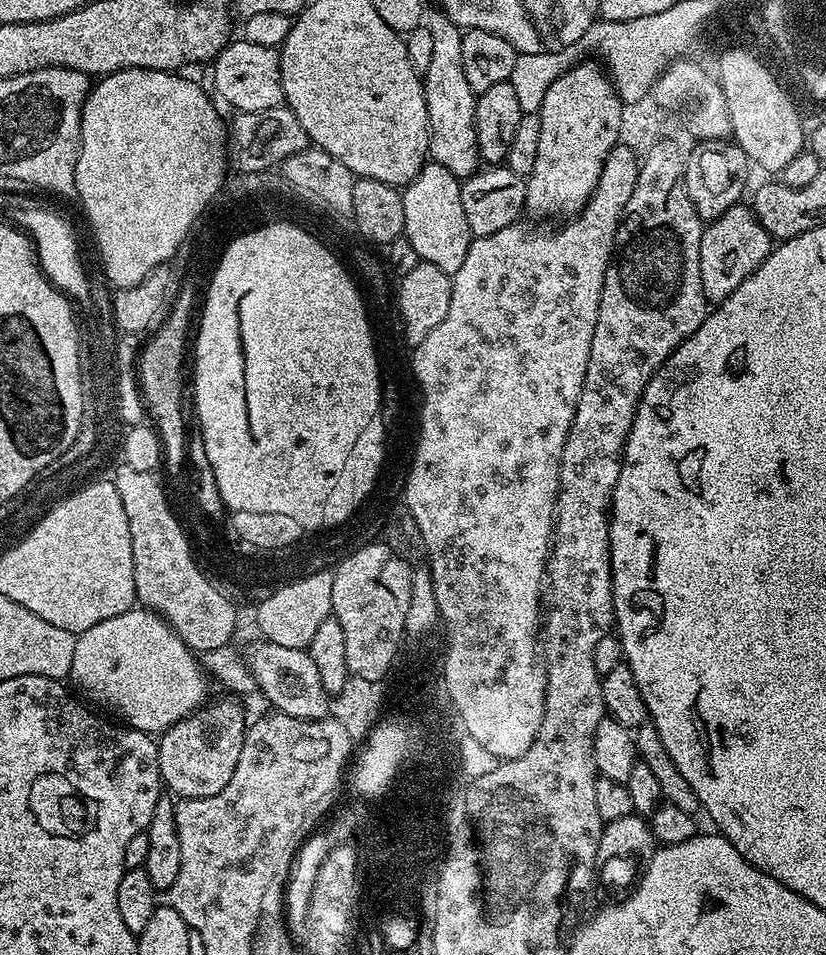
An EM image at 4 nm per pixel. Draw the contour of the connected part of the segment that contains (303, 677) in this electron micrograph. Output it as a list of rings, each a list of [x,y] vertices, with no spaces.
[[[260,638],[246,650],[246,663],[259,695],[264,695],[272,703],[271,707],[287,716],[302,720],[323,720],[329,715],[329,693],[325,692],[318,668],[302,648],[278,646],[274,642]]]

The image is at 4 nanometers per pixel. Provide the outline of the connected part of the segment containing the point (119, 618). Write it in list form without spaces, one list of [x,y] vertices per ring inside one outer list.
[[[133,606],[129,612],[106,618],[106,622],[98,622],[98,626],[90,626],[90,630],[79,633],[70,676],[80,683],[86,695],[108,708],[116,708],[121,716],[119,719],[127,727],[149,734],[163,734],[186,714],[197,711],[205,703],[204,695],[208,692],[208,684],[204,681],[206,672],[201,661],[194,658],[192,649],[176,637],[176,631],[161,616],[143,606]]]

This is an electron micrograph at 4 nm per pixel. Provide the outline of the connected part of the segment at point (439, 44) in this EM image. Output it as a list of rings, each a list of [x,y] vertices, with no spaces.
[[[440,10],[427,13],[426,27],[434,42],[434,58],[422,73],[428,111],[428,155],[435,163],[446,166],[450,174],[473,176],[482,164],[474,130],[477,93],[470,90],[470,82],[462,74],[462,29]]]

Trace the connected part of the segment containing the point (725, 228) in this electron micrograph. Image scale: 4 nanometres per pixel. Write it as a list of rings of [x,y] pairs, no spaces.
[[[738,203],[726,214],[711,221],[700,234],[700,269],[702,270],[702,290],[710,302],[721,302],[746,278],[758,270],[758,266],[772,253],[774,241],[764,227],[758,222],[751,207]]]

